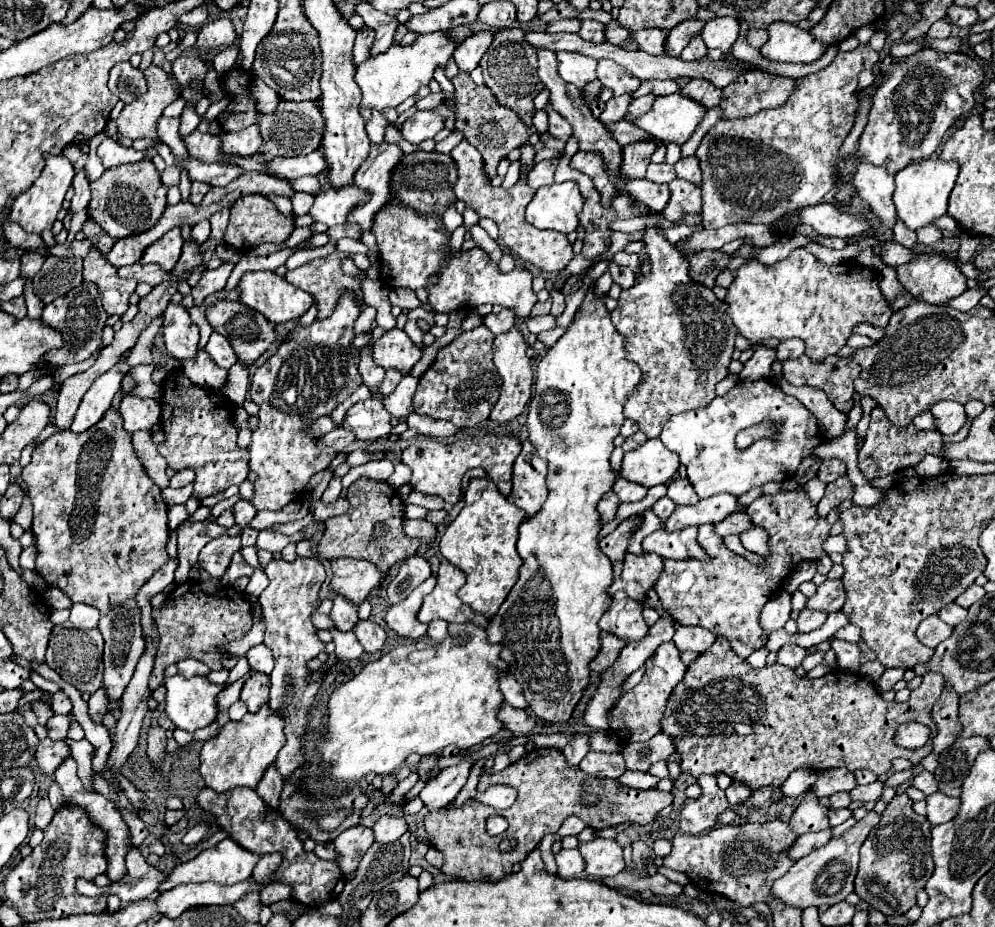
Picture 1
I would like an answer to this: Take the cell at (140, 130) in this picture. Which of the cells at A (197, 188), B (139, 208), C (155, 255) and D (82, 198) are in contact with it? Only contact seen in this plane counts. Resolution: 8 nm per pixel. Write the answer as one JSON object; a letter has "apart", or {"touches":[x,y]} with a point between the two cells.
{"A":"apart","B":"apart","C":"apart","D":"apart"}

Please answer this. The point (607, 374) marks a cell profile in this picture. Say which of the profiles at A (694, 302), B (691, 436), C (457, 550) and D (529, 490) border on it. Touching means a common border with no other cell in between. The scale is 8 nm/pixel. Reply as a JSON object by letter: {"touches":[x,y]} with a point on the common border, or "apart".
{"A":{"touches":[627,360]},"B":"apart","C":{"touches":[518,570]},"D":{"touches":[545,477]}}

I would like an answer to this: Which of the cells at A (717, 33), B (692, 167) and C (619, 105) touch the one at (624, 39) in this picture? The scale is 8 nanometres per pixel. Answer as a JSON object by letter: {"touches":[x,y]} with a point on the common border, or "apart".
{"A":"apart","B":"apart","C":"apart"}

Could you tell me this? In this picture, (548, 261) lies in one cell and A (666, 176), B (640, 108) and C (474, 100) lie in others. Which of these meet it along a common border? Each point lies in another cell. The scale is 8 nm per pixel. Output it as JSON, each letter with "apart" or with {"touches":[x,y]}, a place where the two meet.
{"A":"apart","B":"apart","C":{"touches":[479,152]}}

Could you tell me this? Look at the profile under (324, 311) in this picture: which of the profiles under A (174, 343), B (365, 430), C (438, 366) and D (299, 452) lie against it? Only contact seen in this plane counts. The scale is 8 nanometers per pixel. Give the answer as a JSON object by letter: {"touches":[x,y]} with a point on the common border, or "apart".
{"A":"apart","B":"apart","C":"apart","D":{"touches":[338,304]}}

